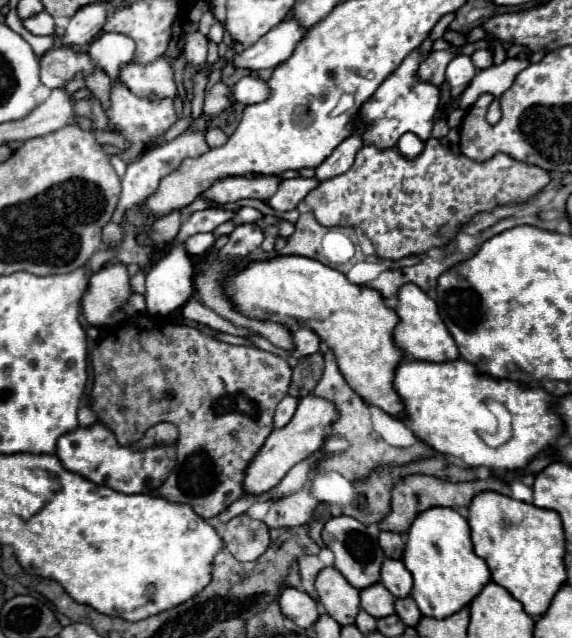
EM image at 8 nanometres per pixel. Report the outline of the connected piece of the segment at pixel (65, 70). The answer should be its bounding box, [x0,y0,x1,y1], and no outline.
[41,47,97,89]

